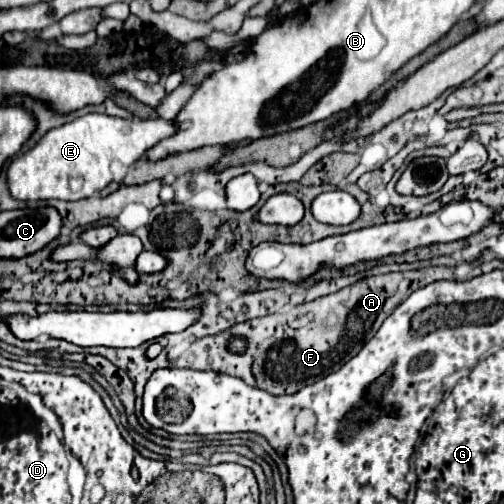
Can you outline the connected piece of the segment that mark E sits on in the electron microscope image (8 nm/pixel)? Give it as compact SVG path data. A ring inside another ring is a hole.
M86 114L68 124L48 130L34 148L16 156L8 170L8 190L16 200L82 200L90 198L102 188L106 188L114 180L122 180L126 176L126 167L134 164L148 148L152 148L162 138L168 138L176 132L176 124L172 120L148 118L148 120L124 120L108 114ZM82 178L82 186L72 192L70 180Z

